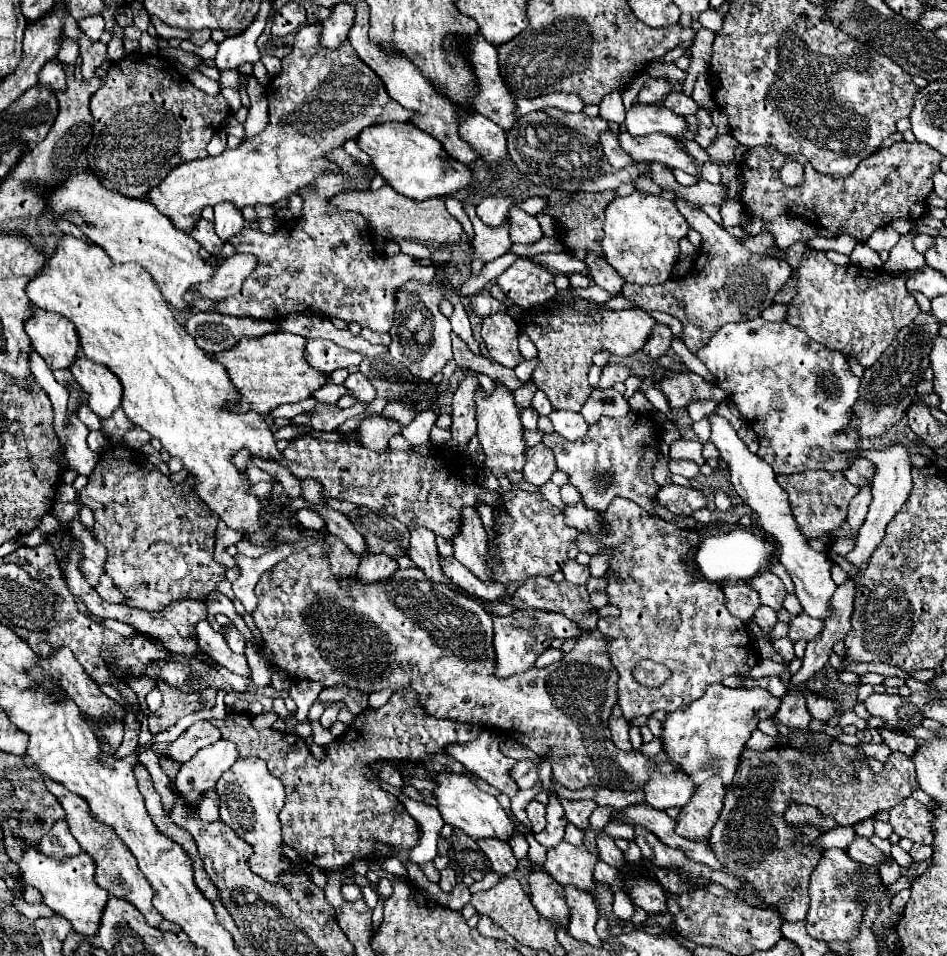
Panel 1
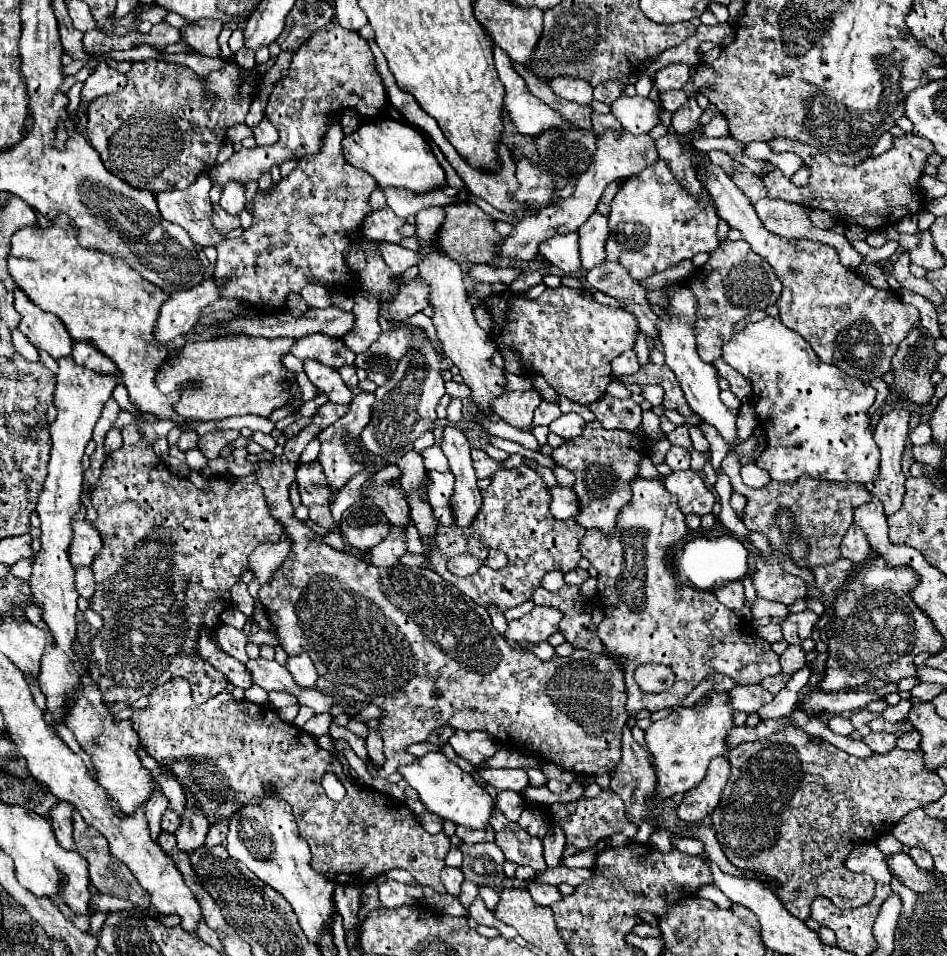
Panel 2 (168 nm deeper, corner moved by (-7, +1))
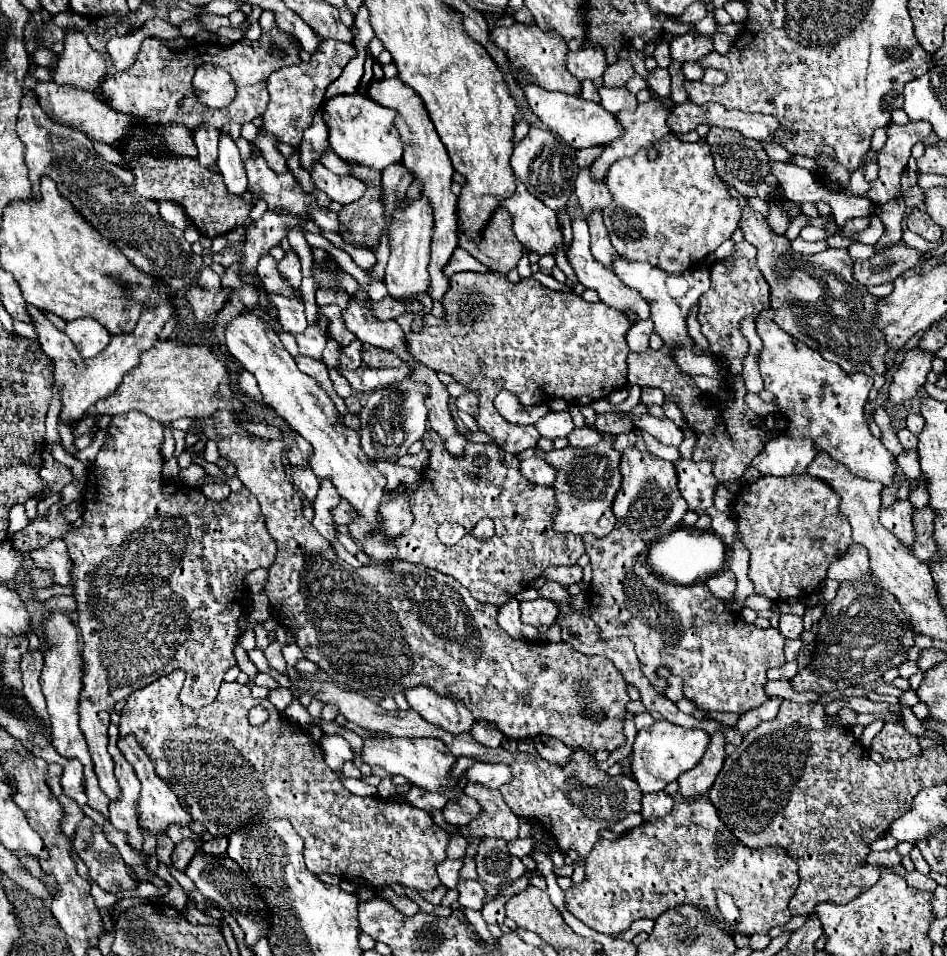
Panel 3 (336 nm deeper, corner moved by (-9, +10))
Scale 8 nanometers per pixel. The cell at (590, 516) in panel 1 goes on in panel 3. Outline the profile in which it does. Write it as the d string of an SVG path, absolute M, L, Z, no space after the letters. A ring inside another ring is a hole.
M530 457L530 459L522 459L520 461L520 473L538 485L546 485L550 487L554 481L554 469L548 467L548 463L544 459L538 457Z

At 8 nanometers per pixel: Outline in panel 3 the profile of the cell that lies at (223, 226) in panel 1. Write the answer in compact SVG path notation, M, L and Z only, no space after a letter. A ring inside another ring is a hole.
M220 129L220 139L218 139L218 161L216 161L216 165L218 165L218 171L224 175L228 191L234 195L242 195L248 187L246 171L244 171L236 143L222 129Z

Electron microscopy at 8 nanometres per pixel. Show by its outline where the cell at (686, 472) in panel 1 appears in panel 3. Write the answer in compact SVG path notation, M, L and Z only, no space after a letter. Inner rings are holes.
M650 413L638 415L638 417L632 415L632 425L634 425L634 429L650 433L652 437L656 437L664 445L680 447L680 443L682 443L682 431L670 419L666 419L666 417L658 419L658 417L650 415Z

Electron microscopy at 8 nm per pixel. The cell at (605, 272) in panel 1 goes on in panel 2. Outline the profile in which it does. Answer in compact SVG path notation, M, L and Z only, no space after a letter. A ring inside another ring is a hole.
M592 214L582 228L578 228L580 236L580 262L584 270L594 268L594 264L602 264L604 258L604 244L608 240L608 216Z

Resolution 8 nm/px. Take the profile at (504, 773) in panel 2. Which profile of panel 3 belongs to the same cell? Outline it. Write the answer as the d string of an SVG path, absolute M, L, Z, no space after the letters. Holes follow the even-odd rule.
M474 763L464 777L472 783L480 783L488 789L500 789L504 783L512 779L510 769L504 763Z

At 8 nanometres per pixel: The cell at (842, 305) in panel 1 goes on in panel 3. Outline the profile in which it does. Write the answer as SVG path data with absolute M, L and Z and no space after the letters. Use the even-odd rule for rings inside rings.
M730 187L728 189L732 197L736 197L740 201L742 207L742 219L740 219L740 229L746 237L748 243L752 243L758 249L758 267L764 275L764 279L770 285L770 307L774 311L774 323L780 325L786 333L790 333L792 337L800 339L802 343L806 343L808 347L816 349L826 361L838 363L846 373L866 373L868 377L874 375L884 375L886 367L884 367L884 351L888 349L880 331L874 327L874 317L876 317L876 297L872 297L864 285L856 283L856 279L852 277L852 259L848 255L848 249L832 249L828 247L822 253L816 255L802 255L792 251L790 241L784 235L776 235L766 219L756 213L754 209L748 207L748 201L742 195L736 195L736 191Z

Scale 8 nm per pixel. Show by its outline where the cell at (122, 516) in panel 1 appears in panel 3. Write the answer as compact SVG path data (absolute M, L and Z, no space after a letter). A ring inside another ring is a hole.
M136 411L124 413L124 415L114 415L110 425L108 425L108 439L104 441L104 445L100 447L94 465L90 467L88 473L88 487L84 491L84 511L82 511L82 525L78 529L66 531L62 541L68 545L68 553L72 555L72 587L74 587L74 599L78 603L78 629L80 629L80 637L82 637L82 659L84 659L84 689L80 693L80 729L88 741L90 747L90 755L94 761L94 773L98 777L98 785L100 789L108 795L110 801L120 797L120 787L118 781L114 777L114 761L106 749L108 745L108 715L114 709L114 703L120 699L126 699L132 691L142 689L146 685L150 685L152 681L156 681L162 675L168 675L172 669L182 669L186 671L186 681L182 687L182 697L180 703L192 709L202 709L210 703L216 701L218 689L224 681L224 673L236 665L236 657L234 657L234 647L238 641L238 631L240 631L240 619L246 617L248 613L248 593L246 593L246 585L244 585L244 577L258 569L258 567L270 567L274 563L276 557L276 543L270 537L266 523L264 523L264 515L260 513L260 505L258 499L252 497L252 493L244 487L242 493L230 493L224 501L214 503L208 501L198 489L186 489L180 491L174 483L164 483L162 481L162 453L160 453L160 437L164 427L160 423L156 423L154 419L148 419L146 415L140 415Z

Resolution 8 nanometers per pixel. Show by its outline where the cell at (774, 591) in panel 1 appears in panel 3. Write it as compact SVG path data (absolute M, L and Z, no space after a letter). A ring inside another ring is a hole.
M760 475L760 479L756 479L754 483L746 483L738 489L738 493L734 495L734 501L732 501L732 511L734 511L734 521L738 525L738 537L740 541L746 545L746 549L750 551L750 581L754 583L754 591L758 595L764 595L772 601L778 601L778 599L790 599L790 597L802 597L802 595L808 595L808 593L814 593L816 587L826 579L826 569L830 567L830 563L834 559L840 559L840 555L844 555L844 551L848 551L848 547L852 545L852 537L850 537L850 523L838 513L838 505L840 505L840 499L838 495L826 485L822 483L820 479L816 477L810 477L810 475L790 475L790 477L768 477L768 475Z

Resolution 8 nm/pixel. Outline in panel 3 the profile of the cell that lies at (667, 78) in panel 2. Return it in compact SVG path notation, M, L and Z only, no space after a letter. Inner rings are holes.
M698 31L680 35L670 43L670 57L680 63L698 61L710 51L712 51L712 37L700 35Z

